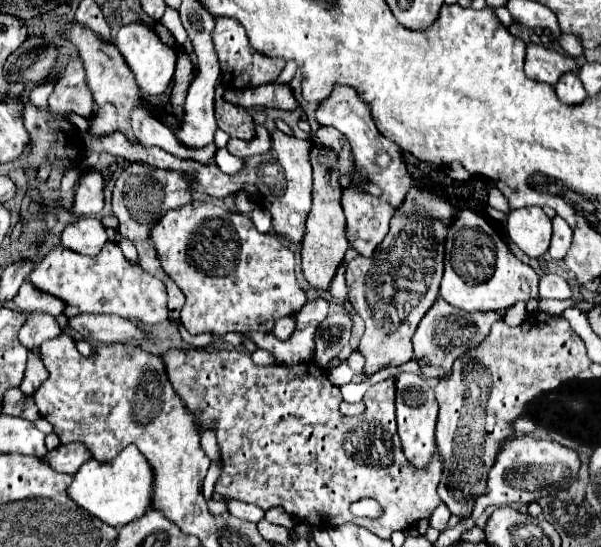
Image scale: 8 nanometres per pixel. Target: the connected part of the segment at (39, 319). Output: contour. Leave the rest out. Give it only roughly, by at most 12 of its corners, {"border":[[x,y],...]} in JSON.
{"border":[[42,311],[26,313],[20,343],[38,355],[46,339],[62,331],[56,319]]}

